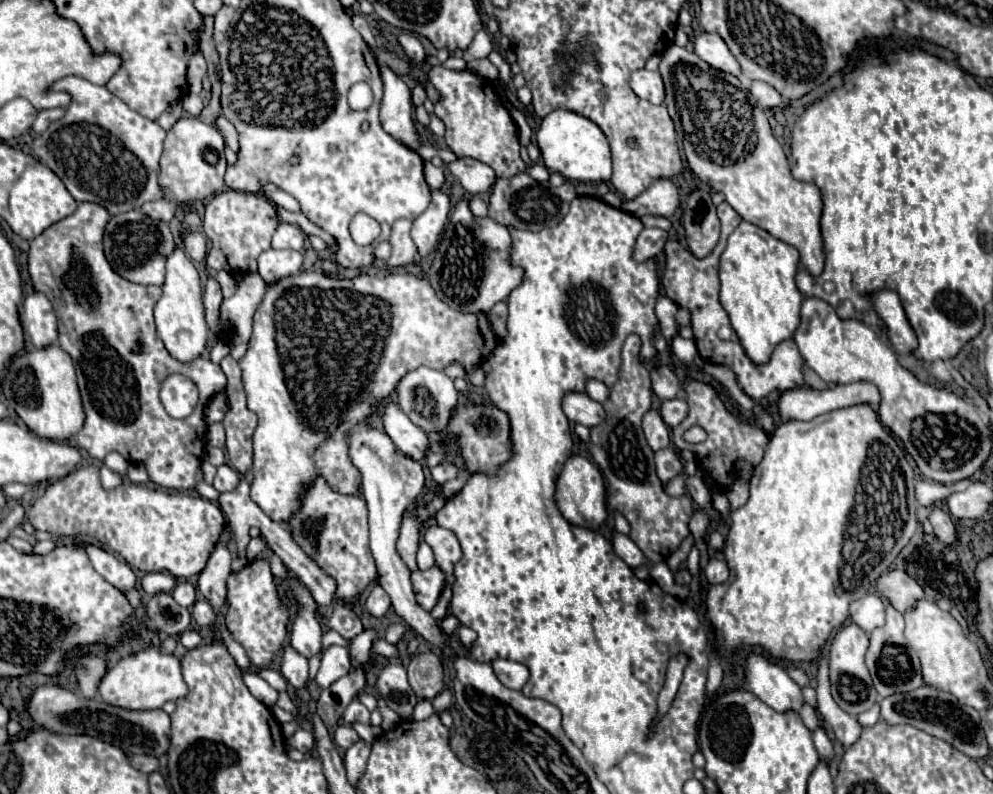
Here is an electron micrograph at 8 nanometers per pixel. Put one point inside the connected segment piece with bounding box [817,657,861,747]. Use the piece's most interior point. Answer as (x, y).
(846, 727)

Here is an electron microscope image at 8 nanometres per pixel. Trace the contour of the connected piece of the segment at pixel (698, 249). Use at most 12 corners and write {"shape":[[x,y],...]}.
{"shape":[[705,189],[685,199],[689,249],[705,257],[719,241],[719,217]]}

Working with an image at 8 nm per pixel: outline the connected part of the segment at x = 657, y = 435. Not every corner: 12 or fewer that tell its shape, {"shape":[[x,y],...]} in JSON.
{"shape":[[657,411],[643,417],[645,439],[653,451],[671,445],[669,427]]}

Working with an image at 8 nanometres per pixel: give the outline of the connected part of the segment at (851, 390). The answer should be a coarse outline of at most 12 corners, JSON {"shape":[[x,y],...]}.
{"shape":[[869,381],[801,387],[777,399],[783,421],[881,403]]}

